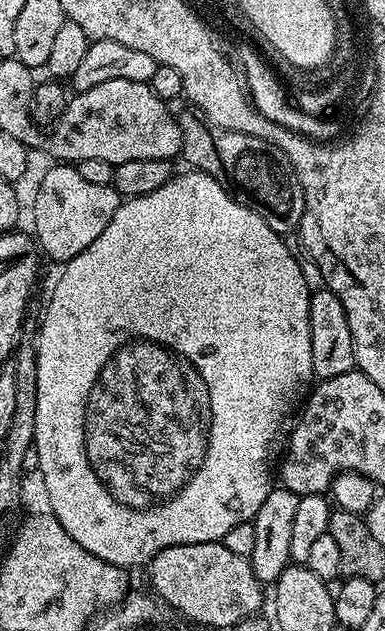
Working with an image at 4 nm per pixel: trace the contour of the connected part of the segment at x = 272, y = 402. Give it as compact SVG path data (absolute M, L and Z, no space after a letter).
M186 169L183 175L175 174L166 184L160 185L158 189L153 189L143 196L127 198L112 213L112 221L108 221L108 229L84 249L76 257L72 257L64 264L63 277L56 287L56 291L48 298L46 304L46 316L42 319L42 328L38 331L36 338L38 356L38 395L36 397L36 421L33 450L36 452L36 471L42 474L42 483L46 486L46 495L50 498L49 510L64 525L68 537L72 541L80 541L88 553L100 557L106 563L111 563L117 567L133 569L141 565L149 564L151 557L163 551L165 547L172 545L196 545L197 543L216 543L228 533L228 529L241 523L249 523L253 520L255 513L264 505L264 497L272 490L276 483L276 464L283 454L284 448L290 438L290 432L296 422L296 416L300 411L300 404L307 398L308 388L314 379L312 369L312 341L308 333L308 305L310 304L310 290L304 281L304 273L300 273L300 265L296 265L296 257L288 249L285 238L276 234L252 209L245 207L243 203L237 203L230 192L224 190L217 181L210 175L202 171Z

